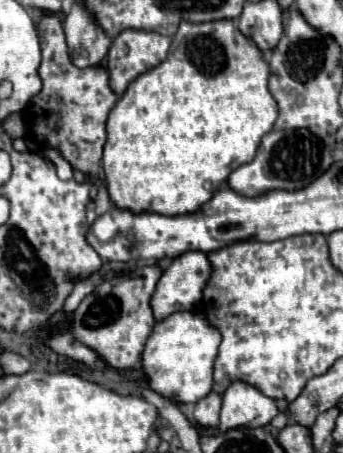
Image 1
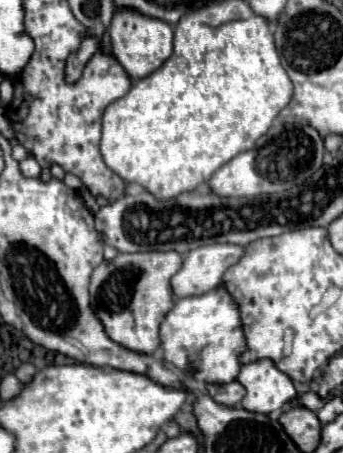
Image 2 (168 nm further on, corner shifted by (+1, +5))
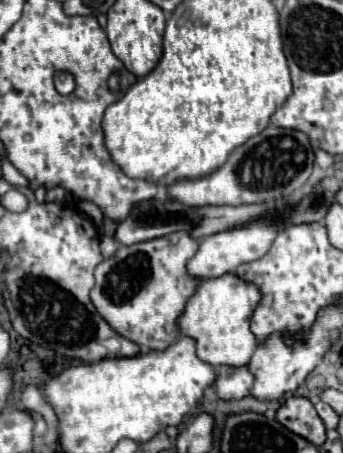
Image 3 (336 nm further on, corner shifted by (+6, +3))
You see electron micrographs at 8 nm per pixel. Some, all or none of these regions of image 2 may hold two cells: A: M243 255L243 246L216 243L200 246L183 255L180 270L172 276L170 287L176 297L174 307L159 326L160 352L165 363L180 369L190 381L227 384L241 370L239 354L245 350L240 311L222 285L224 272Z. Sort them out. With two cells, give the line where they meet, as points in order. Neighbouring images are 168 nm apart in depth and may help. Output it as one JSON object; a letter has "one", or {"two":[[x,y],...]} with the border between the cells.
{"A":{"two":[[221,285],[199,295],[176,298]]}}

